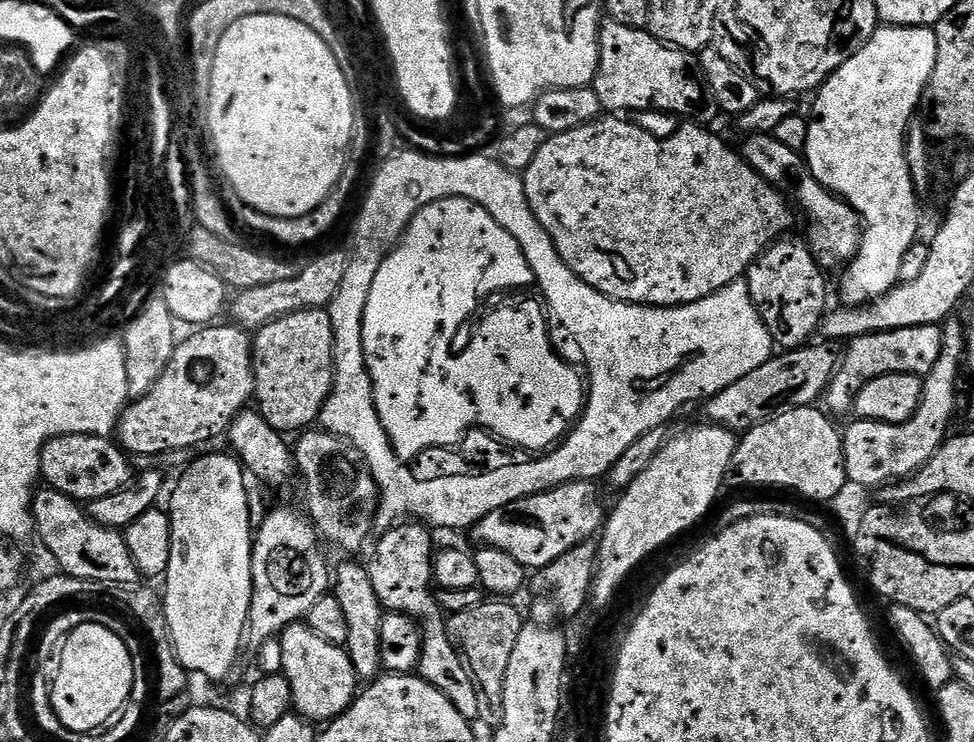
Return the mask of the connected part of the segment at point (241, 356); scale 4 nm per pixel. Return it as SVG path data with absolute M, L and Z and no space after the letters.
M221 323L219 326L204 326L193 334L189 340L181 339L177 343L174 354L170 358L170 362L166 366L166 370L162 374L162 378L158 378L158 382L149 392L140 400L132 400L120 413L120 423L118 425L118 440L125 452L136 456L160 456L163 452L176 452L179 448L196 448L199 444L207 442L211 436L223 437L227 433L228 427L234 422L234 418L239 412L245 411L249 407L250 401L253 399L256 390L256 379L254 378L254 370L252 369L252 342L253 337L249 335L243 327L233 326L231 323Z

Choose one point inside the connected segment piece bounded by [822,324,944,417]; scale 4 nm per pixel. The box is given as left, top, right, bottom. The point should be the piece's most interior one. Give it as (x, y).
(913, 350)

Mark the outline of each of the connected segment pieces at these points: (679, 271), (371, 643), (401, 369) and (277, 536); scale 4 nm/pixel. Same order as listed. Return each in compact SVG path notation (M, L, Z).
M608 114L586 126L549 135L542 150L538 150L538 155L534 157L534 162L530 162L530 166L522 173L530 210L534 210L538 222L542 222L546 234L550 234L562 262L566 262L566 266L574 270L579 280L594 286L594 290L606 294L611 300L624 300L628 304L647 304L658 308L675 308L681 304L698 302L728 284L737 283L747 273L749 266L768 249L768 245L791 233L788 231L792 228L792 212L788 209L789 201L784 193L763 180L745 162L737 149L735 152L726 141L719 140L712 132L707 132L704 129L707 127L688 122L685 123L688 124L685 128L678 129L673 136L659 140L654 133L624 119L628 118Z
M363 563L344 564L334 572L334 595L342 605L346 618L348 633L346 647L348 657L354 666L357 677L361 681L371 682L381 675L382 654L382 618L386 609L378 602L378 594L374 594L374 585L370 582L370 574Z
M447 196L441 200L430 202L421 212L416 215L415 220L409 224L400 243L388 253L388 257L378 266L378 274L374 274L374 286L370 286L370 298L366 298L366 314L364 315L364 351L368 353L366 366L372 379L372 397L378 410L378 418L394 446L394 450L405 462L411 462L418 454L431 447L442 447L451 449L459 445L469 429L484 429L501 440L517 448L527 449L532 454L540 454L551 449L557 442L563 441L570 429L580 419L586 403L586 384L580 376L556 353L552 345L552 336L548 333L548 320L545 309L539 303L516 304L513 308L500 308L492 312L476 328L468 349L461 356L452 356L452 342L456 334L461 330L464 322L471 316L478 304L498 290L510 288L531 287L535 283L533 271L530 264L526 262L518 242L505 228L496 223L495 218L485 208L467 200L461 196Z
M308 430L294 444L294 468L305 480L304 504L312 515L312 524L304 512L296 508L276 508L264 521L259 521L258 531L252 545L252 601L248 611L246 640L253 649L260 648L262 642L279 637L291 624L303 621L308 612L318 602L318 598L329 595L330 568L324 561L324 552L320 549L320 536L316 528L328 540L348 543L348 548L356 552L364 544L364 539L374 532L376 510L381 501L380 488L366 467L366 461L360 455L360 449L349 444L342 436L335 436L327 430Z

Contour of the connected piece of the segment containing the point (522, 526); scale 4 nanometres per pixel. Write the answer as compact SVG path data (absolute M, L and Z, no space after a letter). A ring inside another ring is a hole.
M572 480L548 492L510 502L486 514L486 518L471 529L470 535L477 540L477 545L506 550L506 554L525 570L545 568L554 562L554 558L562 558L566 550L589 543L601 531L606 520L606 507L600 501L596 487L595 483L586 480Z

